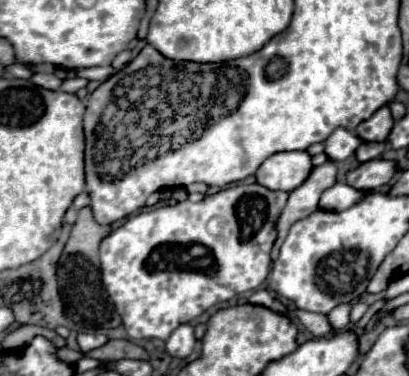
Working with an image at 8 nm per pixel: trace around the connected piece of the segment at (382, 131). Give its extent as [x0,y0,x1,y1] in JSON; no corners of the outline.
[355,106,393,142]

